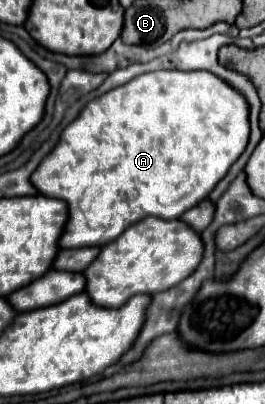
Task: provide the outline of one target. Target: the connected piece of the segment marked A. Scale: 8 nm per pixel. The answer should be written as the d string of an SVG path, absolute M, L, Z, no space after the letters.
M152 71L90 101L64 129L54 151L34 171L32 183L42 195L68 201L70 221L60 247L102 247L130 227L128 219L132 219L132 213L134 219L178 219L192 205L206 199L242 155L248 137L248 99L224 79L208 71Z

